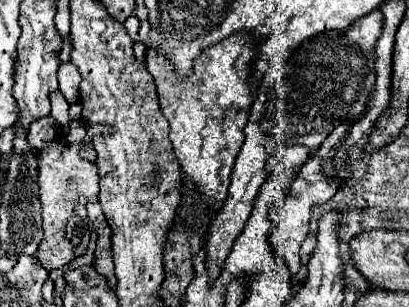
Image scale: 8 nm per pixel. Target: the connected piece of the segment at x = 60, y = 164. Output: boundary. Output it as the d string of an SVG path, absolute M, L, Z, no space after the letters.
M57 135L43 149L37 151L37 161L39 161L37 185L39 185L39 201L43 209L43 241L39 245L37 257L47 271L65 267L77 257L79 247L73 245L73 241L67 237L67 229L71 223L69 219L75 215L75 207L79 205L87 207L87 203L99 199L99 169L95 161L81 157L85 143L87 141L67 143L63 135Z

